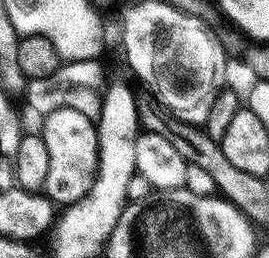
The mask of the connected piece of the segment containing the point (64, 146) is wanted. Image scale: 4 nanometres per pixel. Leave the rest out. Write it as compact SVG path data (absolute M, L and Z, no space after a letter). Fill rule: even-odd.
M58 109L42 118L41 136L45 139L45 148L49 151L49 175L45 175L42 192L50 197L56 206L66 207L77 203L93 187L95 175L99 172L99 130L92 118L81 111Z

